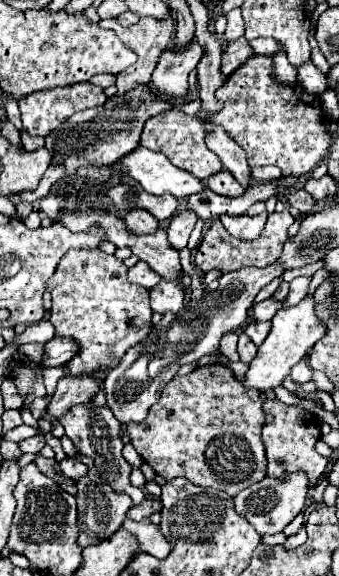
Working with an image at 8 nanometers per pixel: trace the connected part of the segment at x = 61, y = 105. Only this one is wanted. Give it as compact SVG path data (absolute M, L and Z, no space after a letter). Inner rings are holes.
M82 82L82 84L72 84L72 86L62 86L62 88L52 88L52 90L40 90L28 96L22 96L18 100L20 104L20 112L22 112L22 124L24 130L30 136L48 136L52 130L56 130L62 122L66 122L70 118L70 114L88 110L88 108L98 108L106 102L104 90L90 84L90 82Z

